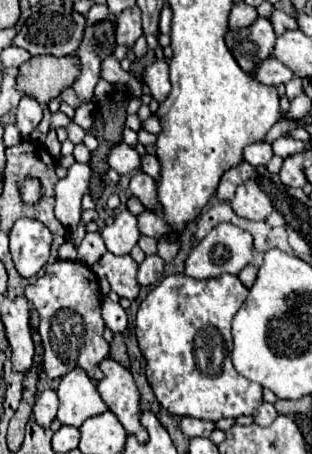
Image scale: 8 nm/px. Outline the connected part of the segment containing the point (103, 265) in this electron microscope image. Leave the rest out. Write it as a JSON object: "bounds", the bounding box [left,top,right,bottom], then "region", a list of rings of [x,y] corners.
{"bounds":[91,252,139,300],"region":[[[105,252],[99,262],[91,266],[91,270],[97,276],[105,276],[111,284],[111,290],[115,290],[119,296],[135,300],[139,294],[139,284],[137,284],[137,262],[125,254],[125,256],[115,256],[111,252]]]}

